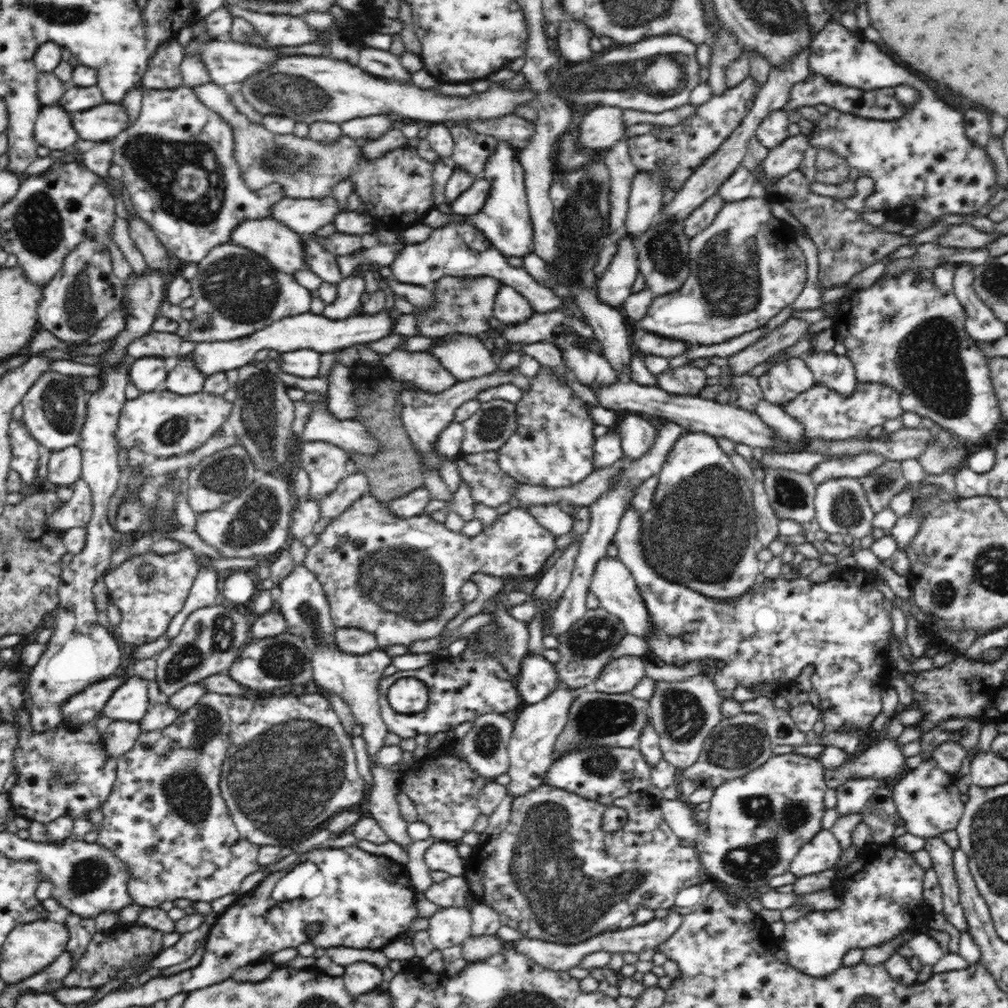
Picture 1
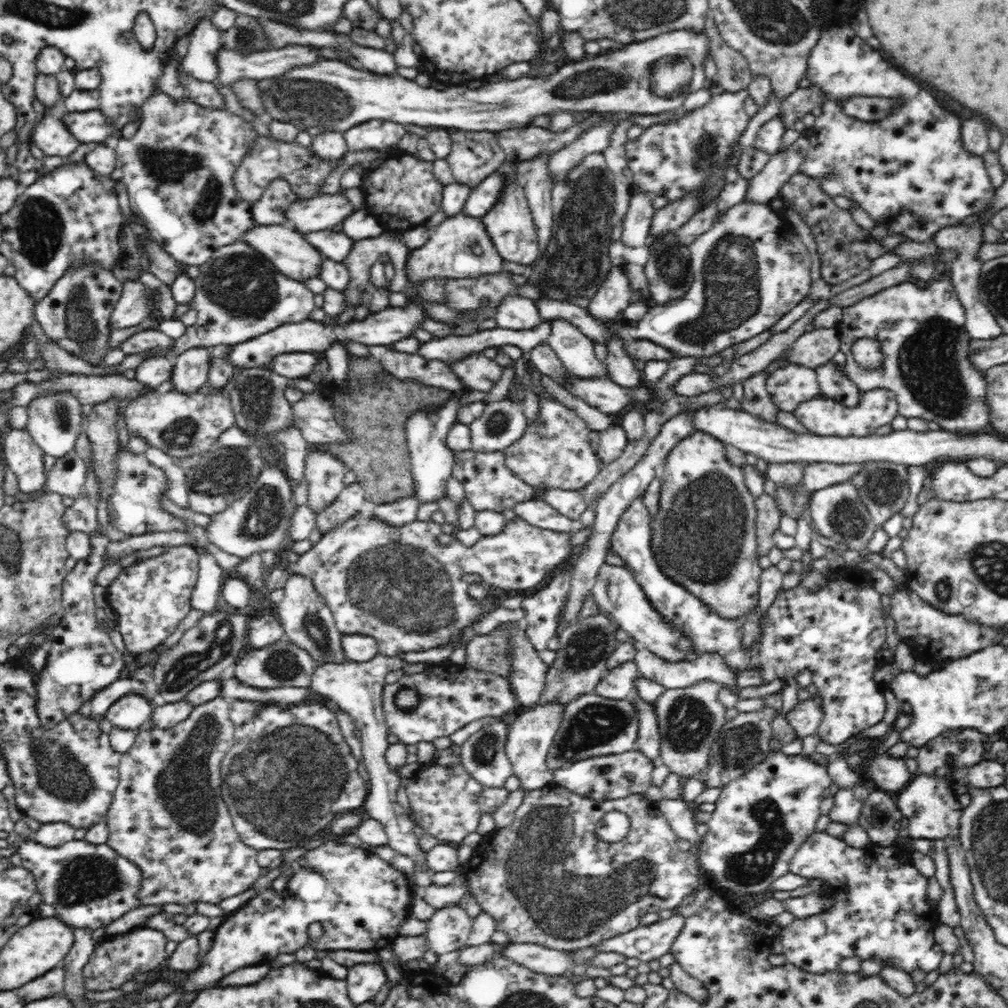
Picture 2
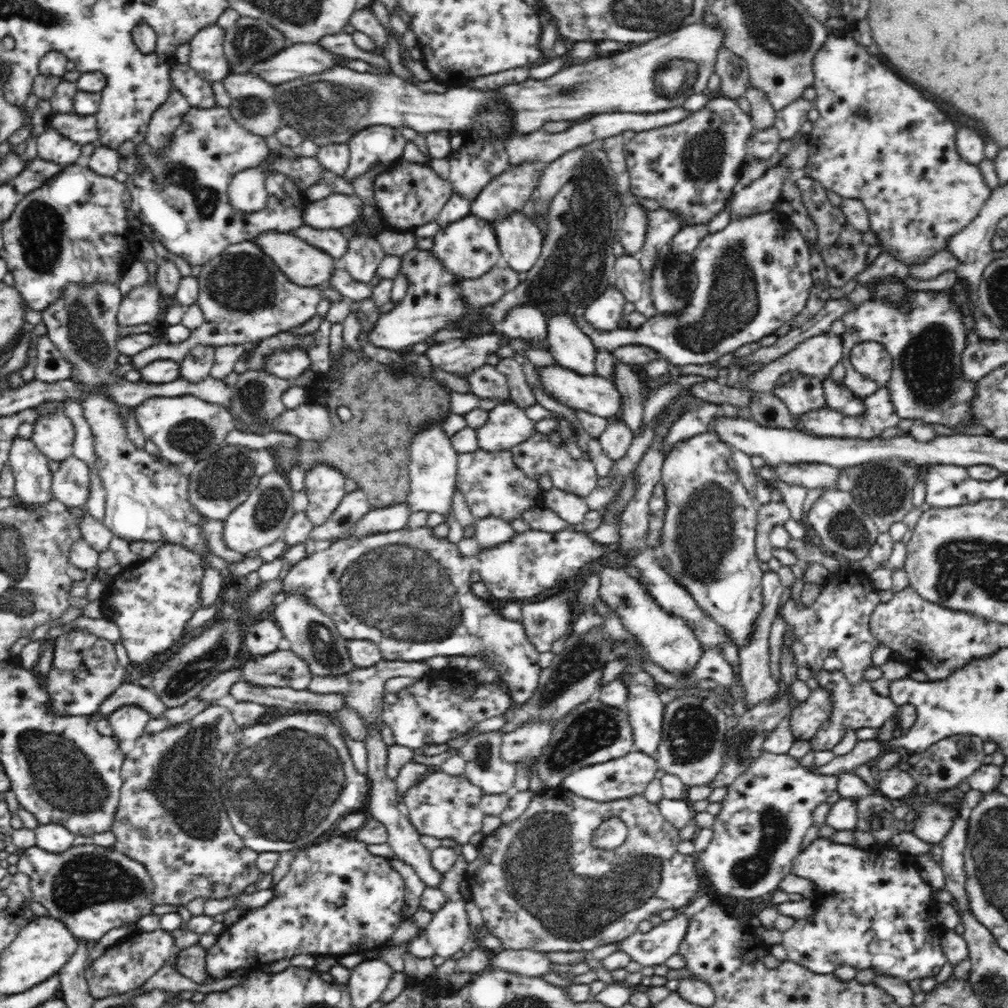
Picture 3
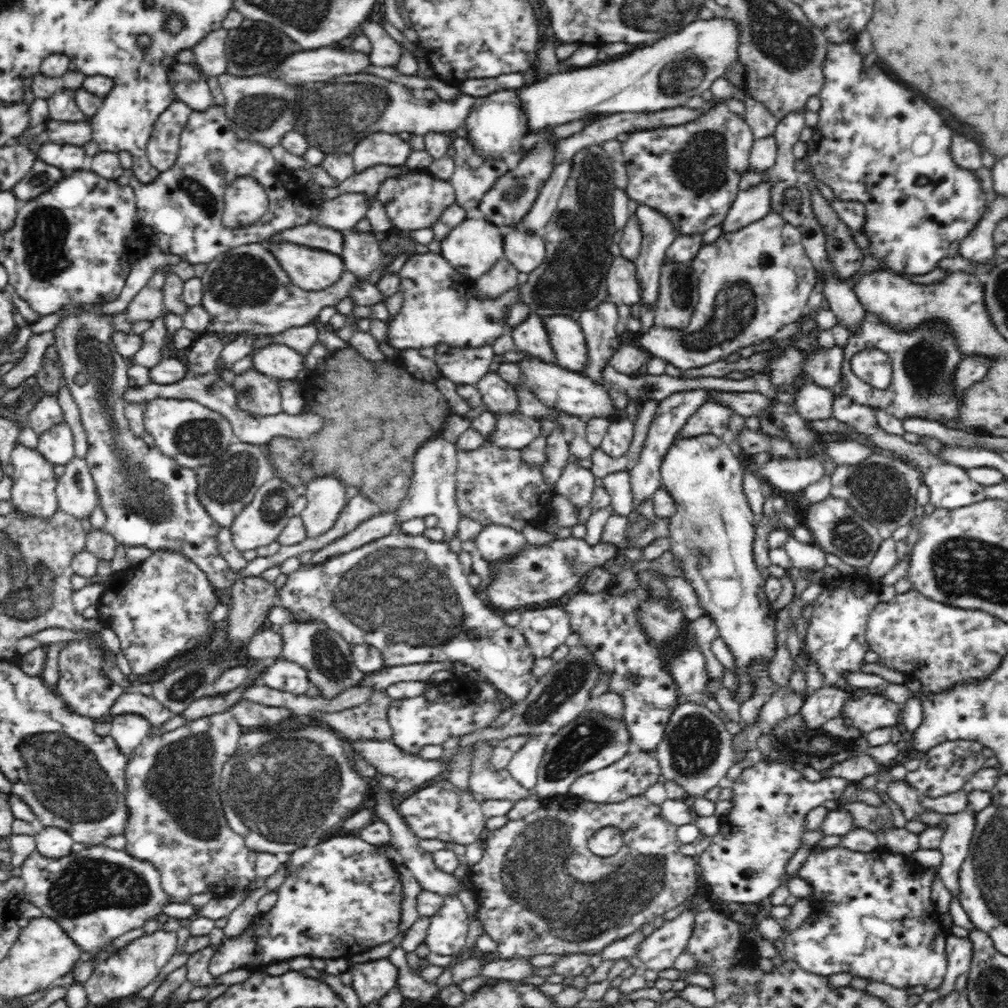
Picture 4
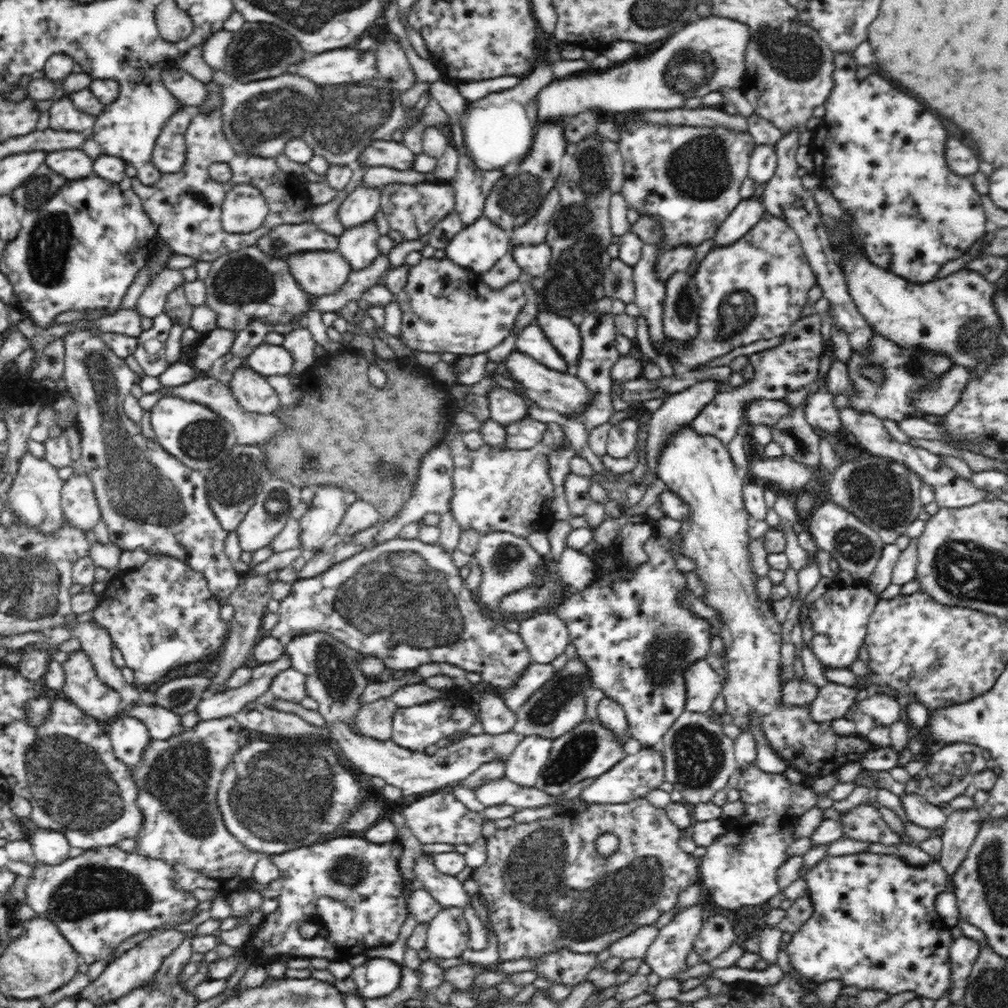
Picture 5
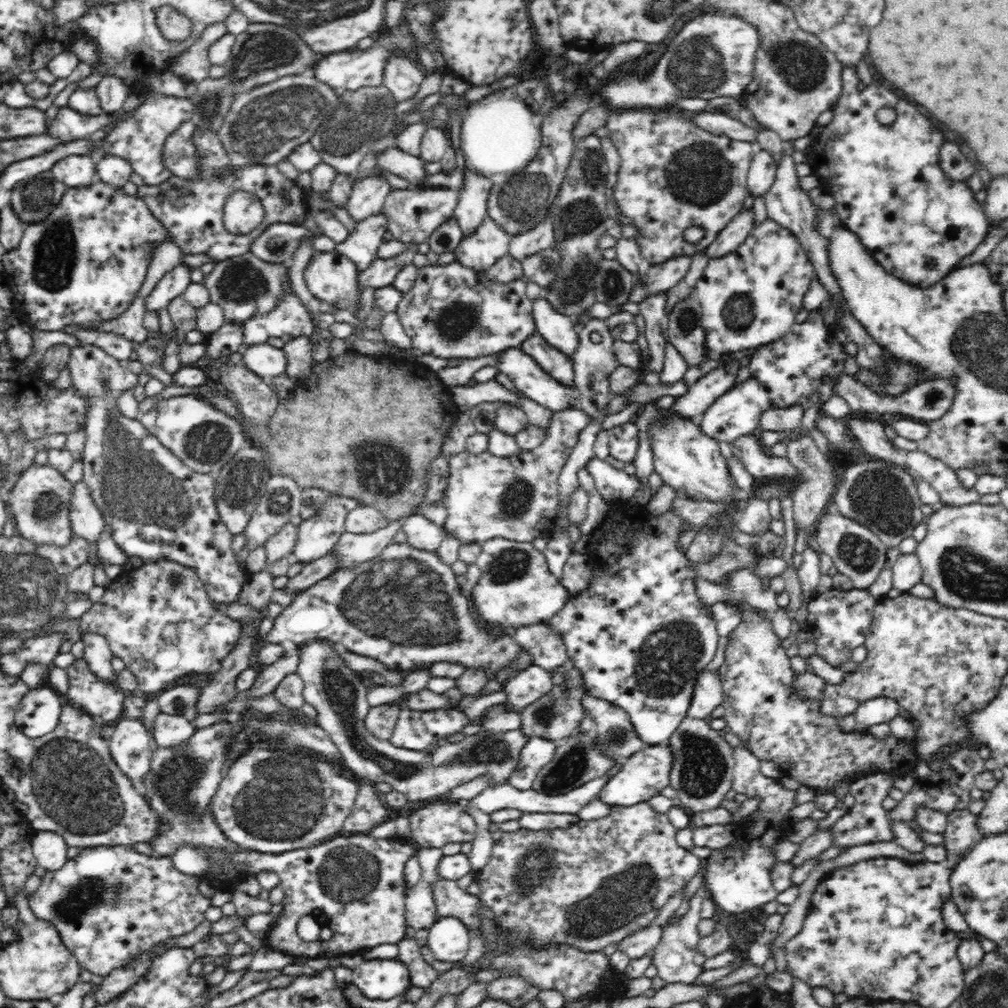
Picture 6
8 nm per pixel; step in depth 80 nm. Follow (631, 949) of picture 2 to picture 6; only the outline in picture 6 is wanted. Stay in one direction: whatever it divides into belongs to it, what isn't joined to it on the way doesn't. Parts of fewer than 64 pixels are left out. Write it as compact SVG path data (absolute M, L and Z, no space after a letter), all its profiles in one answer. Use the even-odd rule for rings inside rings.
M706 885L700 886L701 889L689 900L689 909L686 914L681 916L678 922L672 922L672 924L667 924L662 932L662 938L660 942L656 945L656 948L652 950L653 963L656 966L658 976L662 980L670 984L674 982L681 982L682 984L694 985L694 981L703 971L703 965L696 965L694 960L694 955L697 953L698 946L698 922L700 922L700 910L702 906L702 901L708 896L708 890L706 890Z

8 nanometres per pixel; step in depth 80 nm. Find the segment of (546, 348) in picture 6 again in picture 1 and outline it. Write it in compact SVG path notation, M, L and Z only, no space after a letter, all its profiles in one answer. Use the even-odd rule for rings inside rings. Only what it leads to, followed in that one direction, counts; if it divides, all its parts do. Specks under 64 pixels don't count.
M502 284L494 296L493 316L507 325L519 325L532 318L534 310L528 299L514 287Z

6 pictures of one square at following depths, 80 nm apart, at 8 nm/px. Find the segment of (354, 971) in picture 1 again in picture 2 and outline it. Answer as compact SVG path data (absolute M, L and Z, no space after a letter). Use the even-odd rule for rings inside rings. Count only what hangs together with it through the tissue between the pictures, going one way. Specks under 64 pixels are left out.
M378 962L354 964L347 967L345 978L351 1001L358 1006L372 1000L387 982L384 967Z

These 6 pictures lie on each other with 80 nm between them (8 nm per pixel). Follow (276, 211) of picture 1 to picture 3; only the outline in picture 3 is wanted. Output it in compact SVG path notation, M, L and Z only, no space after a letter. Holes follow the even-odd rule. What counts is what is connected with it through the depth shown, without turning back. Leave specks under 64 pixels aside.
M334 193L317 201L308 201L303 210L304 226L326 230L348 227L363 216L362 199L354 193Z

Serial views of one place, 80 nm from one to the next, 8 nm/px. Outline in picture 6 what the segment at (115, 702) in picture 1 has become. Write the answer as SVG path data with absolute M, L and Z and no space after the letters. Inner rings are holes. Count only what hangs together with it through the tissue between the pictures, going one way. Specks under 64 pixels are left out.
M122 719L114 728L108 740L113 761L142 790L142 776L150 772L152 737L137 719Z

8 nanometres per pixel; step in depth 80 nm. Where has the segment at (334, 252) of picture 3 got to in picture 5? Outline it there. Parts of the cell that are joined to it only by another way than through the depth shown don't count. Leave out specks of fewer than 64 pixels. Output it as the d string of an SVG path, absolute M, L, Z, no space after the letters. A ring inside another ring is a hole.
M311 222L298 225L276 226L257 242L265 254L283 259L283 256L295 251L336 251L338 237L320 230Z

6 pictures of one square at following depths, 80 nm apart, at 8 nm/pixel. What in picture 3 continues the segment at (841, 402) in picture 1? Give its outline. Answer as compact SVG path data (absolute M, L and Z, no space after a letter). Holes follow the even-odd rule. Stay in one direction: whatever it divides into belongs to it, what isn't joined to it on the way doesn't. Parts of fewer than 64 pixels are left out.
M886 387L879 388L863 399L866 410L860 416L844 416L829 406L819 407L818 410L807 411L797 416L800 428L816 437L836 438L862 438L864 440L876 438L888 428L896 428L901 418L895 413L893 402L890 400L890 393Z

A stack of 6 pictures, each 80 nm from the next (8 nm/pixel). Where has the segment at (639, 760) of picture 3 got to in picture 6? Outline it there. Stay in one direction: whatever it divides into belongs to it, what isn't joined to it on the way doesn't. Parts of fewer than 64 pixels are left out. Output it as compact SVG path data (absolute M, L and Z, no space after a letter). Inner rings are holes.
M667 744L649 745L621 761L619 770L607 778L595 798L613 806L634 806L634 803L648 802L652 796L661 793L670 784L672 761Z

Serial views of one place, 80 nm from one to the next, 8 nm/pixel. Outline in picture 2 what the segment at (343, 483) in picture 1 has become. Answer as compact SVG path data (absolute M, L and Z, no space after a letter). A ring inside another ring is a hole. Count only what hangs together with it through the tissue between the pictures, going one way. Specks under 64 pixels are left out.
M356 480L355 483L345 485L336 496L332 504L328 504L320 514L317 514L315 525L322 535L330 532L338 523L346 522L356 512L368 507L363 486Z

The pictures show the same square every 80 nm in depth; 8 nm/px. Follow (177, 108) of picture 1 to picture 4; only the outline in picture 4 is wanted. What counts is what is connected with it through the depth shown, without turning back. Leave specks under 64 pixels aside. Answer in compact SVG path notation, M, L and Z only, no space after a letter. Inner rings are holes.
M214 104L211 108L208 108L203 111L193 111L190 114L190 117L187 119L186 127L183 128L183 132L180 134L179 138L179 154L176 155L176 160L170 168L166 171L159 172L158 176L154 179L154 182L140 182L135 175L133 174L133 170L125 170L124 175L129 178L129 185L133 188L135 197L136 197L136 213L138 213L138 217L140 217L141 223L144 226L150 226L155 232L156 235L156 246L160 247L165 253L172 253L182 257L186 262L190 262L190 264L208 264L211 260L214 260L219 254L225 253L228 250L232 250L234 247L243 246L247 243L263 243L267 240L270 240L274 234L278 234L278 232L282 232L282 230L294 229L295 226L305 226L309 223L314 223L315 216L317 215L316 206L312 204L312 200L310 199L311 192L308 190L308 186L300 184L298 180L296 180L295 176L288 176L285 173L278 173L278 166L276 160L273 158L270 150L262 144L255 142L255 140L250 139L242 139L236 134L236 131L231 129L231 124L229 120L229 116L226 116L226 110L224 108ZM219 164L222 165L225 169L224 174L219 174L215 172L215 166ZM238 176L254 176L262 187L264 187L264 191L266 191L266 201L268 206L268 212L264 213L260 221L254 222L254 224L248 224L248 226L236 226L236 228L229 228L229 226L225 226L224 214L223 210L225 209L225 190L230 186L231 182L234 182L234 179L238 178Z

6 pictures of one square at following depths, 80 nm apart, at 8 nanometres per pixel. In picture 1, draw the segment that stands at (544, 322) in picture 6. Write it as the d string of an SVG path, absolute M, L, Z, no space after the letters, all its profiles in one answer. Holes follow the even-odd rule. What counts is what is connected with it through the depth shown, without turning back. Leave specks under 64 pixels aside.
M573 329L553 336L553 344L561 350L576 379L588 387L614 384L618 379L612 365L601 353L592 351Z

